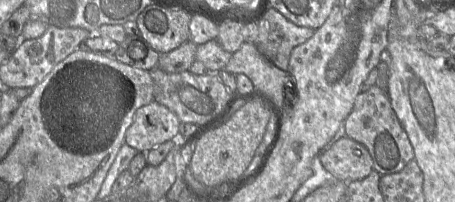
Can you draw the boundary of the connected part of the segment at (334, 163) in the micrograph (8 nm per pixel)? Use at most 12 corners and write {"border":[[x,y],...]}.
{"border":[[344,136],[320,153],[332,178],[367,177],[373,160]]}

